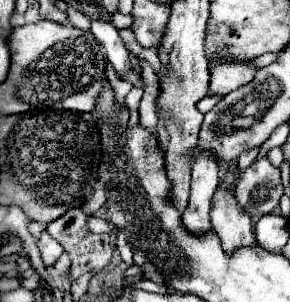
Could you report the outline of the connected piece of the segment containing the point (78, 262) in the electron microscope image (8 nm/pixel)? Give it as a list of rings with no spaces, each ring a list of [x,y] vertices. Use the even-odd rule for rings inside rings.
[[[69,209],[65,215],[61,215],[57,221],[51,221],[47,225],[47,233],[57,239],[63,247],[63,251],[69,255],[71,259],[71,271],[69,277],[71,281],[77,281],[81,275],[85,273],[99,273],[101,269],[105,269],[105,265],[111,261],[113,257],[113,247],[111,247],[111,239],[109,235],[97,235],[91,233],[87,229],[87,213],[83,209]]]

